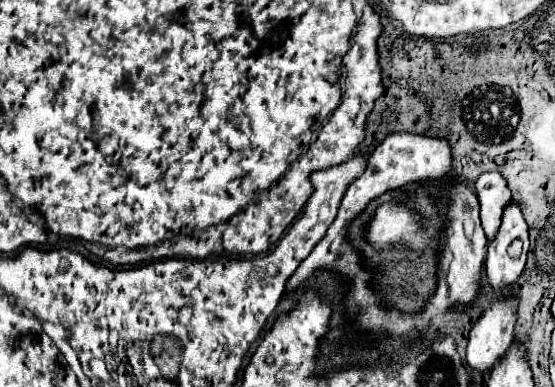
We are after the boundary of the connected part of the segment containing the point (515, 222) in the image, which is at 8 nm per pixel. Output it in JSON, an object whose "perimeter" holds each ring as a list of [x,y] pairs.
{"perimeter":[[[515,203],[505,209],[499,233],[487,249],[485,273],[491,287],[503,291],[507,285],[515,285],[525,269],[525,257],[529,251],[527,223]]]}

